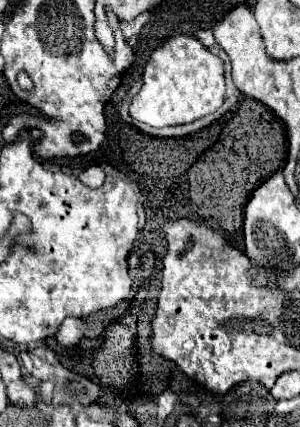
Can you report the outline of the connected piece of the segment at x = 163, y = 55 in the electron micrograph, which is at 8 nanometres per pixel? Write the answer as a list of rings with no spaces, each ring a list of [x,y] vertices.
[[[176,35],[152,53],[144,69],[144,85],[138,91],[138,95],[132,99],[130,115],[152,127],[182,125],[214,113],[222,105],[222,101],[224,101],[224,61],[212,51],[208,51],[194,35]]]

